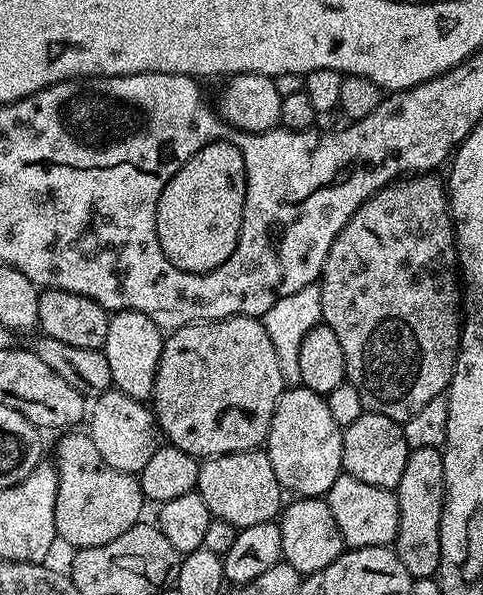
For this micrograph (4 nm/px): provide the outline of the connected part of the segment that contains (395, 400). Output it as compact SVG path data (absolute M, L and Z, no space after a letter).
M416 174L386 184L380 192L373 194L349 218L349 222L337 234L329 254L325 258L323 275L318 281L321 290L321 306L323 307L322 323L337 334L341 342L341 354L345 354L345 370L347 380L357 386L357 394L361 394L364 409L377 414L385 414L385 418L405 421L413 418L417 410L422 410L432 398L444 395L451 386L455 373L455 360L459 357L459 333L461 331L461 276L457 271L455 254L455 226L451 223L451 209L447 198L447 190L442 179L435 174Z

